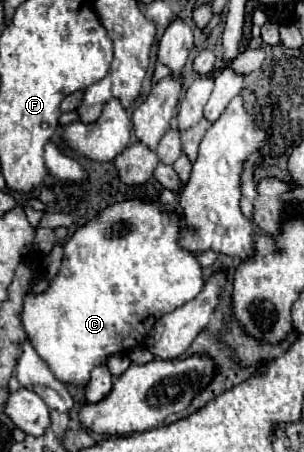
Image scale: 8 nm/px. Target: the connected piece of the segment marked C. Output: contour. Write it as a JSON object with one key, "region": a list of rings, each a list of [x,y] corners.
{"region":[[[159,197],[113,203],[73,233],[63,247],[59,273],[43,293],[27,293],[19,313],[31,345],[57,379],[63,379],[67,385],[85,387],[93,367],[107,363],[111,355],[141,347],[161,315],[197,297],[203,289],[203,271],[197,255],[179,245],[179,233],[181,215],[165,209]]]}

